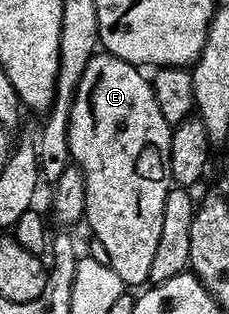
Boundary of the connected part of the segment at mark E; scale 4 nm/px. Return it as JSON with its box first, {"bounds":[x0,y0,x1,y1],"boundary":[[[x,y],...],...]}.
{"bounds":[68,53,172,288],"boundary":[[[95,53],[88,61],[84,73],[80,77],[80,85],[74,94],[74,100],[70,106],[70,124],[68,125],[68,145],[70,146],[70,158],[77,166],[81,167],[84,175],[84,189],[86,190],[86,213],[84,223],[90,226],[93,238],[108,253],[109,267],[114,270],[116,277],[127,287],[141,288],[150,283],[152,273],[152,260],[156,254],[156,245],[160,241],[160,228],[164,222],[164,201],[168,201],[168,193],[172,189],[170,177],[170,133],[172,125],[164,121],[164,113],[160,113],[160,105],[156,105],[156,93],[154,84],[149,78],[141,75],[139,68],[133,63],[124,61],[120,57],[109,53]]]}

